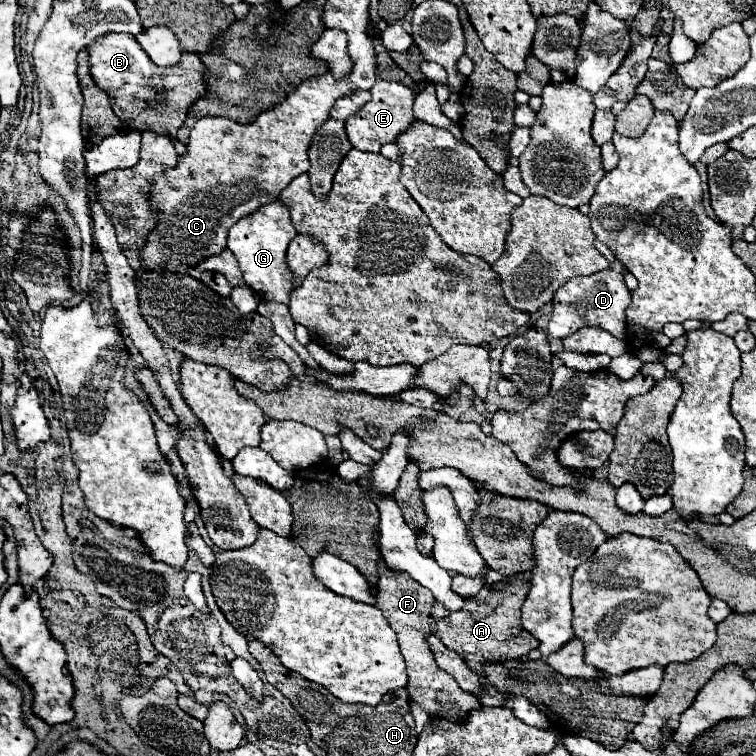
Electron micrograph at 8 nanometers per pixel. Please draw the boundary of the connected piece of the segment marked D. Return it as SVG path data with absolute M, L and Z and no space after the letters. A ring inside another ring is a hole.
M603 269L587 277L573 277L553 297L553 315L549 321L549 335L565 339L585 325L599 325L611 335L625 339L625 309L631 303L631 291L619 271Z

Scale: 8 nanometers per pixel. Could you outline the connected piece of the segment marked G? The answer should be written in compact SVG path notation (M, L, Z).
M275 199L267 207L259 207L253 215L241 217L231 227L227 247L235 253L239 267L245 275L245 281L261 299L269 299L285 305L289 303L289 293L293 289L293 283L291 283L291 273L285 259L285 251L295 235L297 231L291 223L289 207L281 199Z

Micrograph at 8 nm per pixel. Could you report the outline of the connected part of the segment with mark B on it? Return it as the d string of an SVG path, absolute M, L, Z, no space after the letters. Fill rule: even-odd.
M107 33L99 39L95 39L89 47L89 71L103 91L107 91L113 97L113 111L121 119L121 125L125 129L137 129L137 131L157 131L159 135L169 135L173 143L177 143L177 131L183 125L189 107L205 95L205 65L201 63L199 53L183 53L181 61L171 67L157 67L141 49L137 39L127 33Z

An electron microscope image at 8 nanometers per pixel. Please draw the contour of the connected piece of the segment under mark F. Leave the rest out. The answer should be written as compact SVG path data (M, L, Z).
M379 557L377 587L379 587L379 591L377 591L375 607L381 609L387 623L397 633L397 641L399 641L401 653L407 663L409 697L413 701L417 701L429 715L443 715L451 721L461 721L467 715L467 711L481 707L477 695L461 691L461 687L457 687L455 679L451 675L445 675L445 671L441 671L441 667L437 667L433 653L429 651L429 647L425 643L425 635L433 633L431 631L431 625L433 625L431 607L435 605L435 597L431 595L431 591L425 589L421 583L415 583L415 579L411 579L411 575L405 575L403 571L395 573L393 569L389 569L385 565L385 559L381 559L381 557Z

